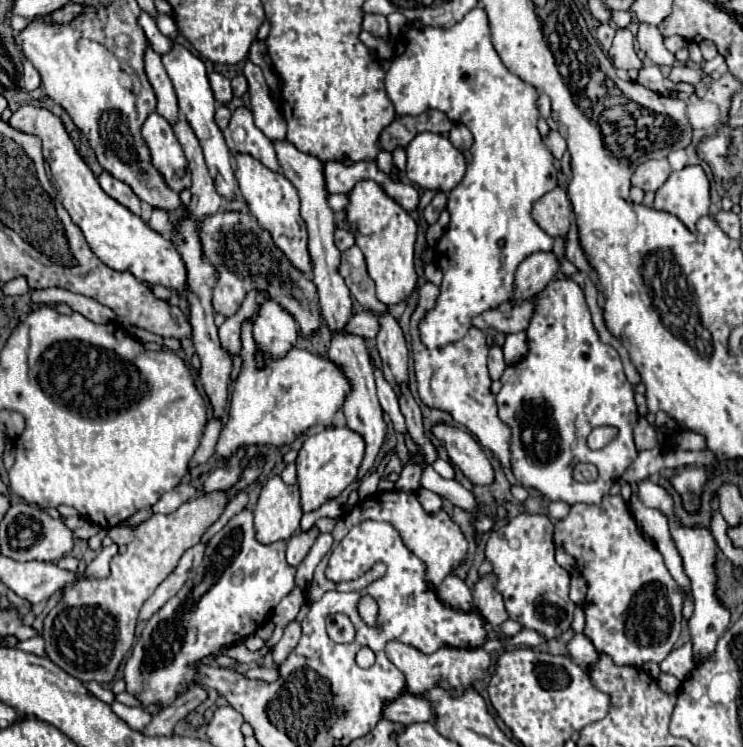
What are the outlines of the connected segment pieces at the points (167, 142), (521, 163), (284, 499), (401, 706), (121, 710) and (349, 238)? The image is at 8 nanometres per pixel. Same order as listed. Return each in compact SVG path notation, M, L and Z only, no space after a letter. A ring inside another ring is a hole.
M152 112L144 126L142 138L150 148L152 164L174 192L182 192L190 188L190 170L188 160L184 158L184 150L176 140L172 126L160 118L158 112Z
M474 8L472 12L468 12L464 16L462 22L454 24L452 28L448 30L442 30L442 28L434 28L434 26L424 26L422 22L412 22L410 28L398 36L396 40L396 46L394 46L394 58L392 58L392 66L386 74L386 92L396 108L396 114L400 116L416 116L416 114L422 114L426 112L426 108L434 108L434 110L440 110L444 112L454 124L464 124L468 126L468 130L472 132L474 136L474 146L472 146L472 162L468 164L466 168L466 174L462 178L462 182L450 190L448 194L448 210L450 210L450 224L448 224L448 230L446 234L438 240L436 244L436 262L438 262L438 268L444 272L444 278L442 278L442 284L440 284L440 296L436 300L436 306L422 318L420 322L420 340L422 344L428 348L428 350L434 350L434 348L442 348L442 346L448 346L452 342L458 342L460 338L464 338L464 334L470 330L472 326L472 318L482 314L484 310L490 310L490 308L498 308L500 304L504 302L510 302L512 300L512 294L514 294L514 274L516 274L516 268L518 264L524 260L524 250L528 250L528 256L534 254L534 252L548 252L552 248L552 238L548 234L544 234L544 230L532 220L532 206L538 198L542 198L548 190L556 188L558 186L558 172L556 172L556 166L554 166L554 156L552 152L548 150L548 146L542 142L540 138L540 132L536 128L536 120L538 120L538 108L536 108L536 88L526 84L524 80L520 80L516 74L512 74L500 60L498 52L494 50L492 46L492 36L490 36L490 30L488 30L488 18L486 18L486 12L482 8ZM498 240L506 240L506 246L500 248L498 246Z
M280 476L270 478L264 484L254 508L256 540L260 544L288 540L300 530L300 518L302 506L298 486L284 484Z
M400 694L396 700L384 704L382 718L408 726L408 722L428 722L432 720L430 702L414 694Z
M112 702L112 710L114 710L124 722L128 722L130 728L134 728L134 730L144 730L146 724L152 720L152 716L150 716L146 710L138 708L138 706L136 706L136 708L128 708L128 706L120 704L120 702Z
M336 230L336 236L334 236L334 242L336 242L336 248L338 250L348 250L352 244L354 244L354 236L346 230Z

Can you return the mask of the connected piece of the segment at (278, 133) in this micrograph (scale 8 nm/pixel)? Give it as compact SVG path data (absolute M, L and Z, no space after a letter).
M246 60L244 76L250 86L250 102L256 126L270 138L270 140L284 140L286 138L286 122L278 110L278 106L270 98L268 84L262 76L262 68Z

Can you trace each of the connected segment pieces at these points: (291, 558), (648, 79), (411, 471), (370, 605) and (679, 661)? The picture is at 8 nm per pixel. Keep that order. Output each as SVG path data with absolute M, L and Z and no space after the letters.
M312 528L312 530L298 532L296 536L292 536L288 540L288 548L286 548L286 562L290 566L298 566L302 562L302 558L306 556L306 552L310 550L310 546L314 544L314 540L316 540L318 534L320 532L316 528Z
M659 66L653 69L642 68L638 72L637 82L654 92L662 93L665 90L664 77Z
M406 464L400 472L400 478L394 482L394 488L404 492L416 492L420 488L420 466Z
M362 596L360 606L358 606L358 612L360 612L360 616L364 618L366 624L376 626L376 602L372 602L372 598Z
M686 642L684 646L680 648L674 648L662 662L660 662L660 672L666 672L666 674L672 674L676 676L678 680L684 680L692 668L694 668L694 662L692 662L692 642Z

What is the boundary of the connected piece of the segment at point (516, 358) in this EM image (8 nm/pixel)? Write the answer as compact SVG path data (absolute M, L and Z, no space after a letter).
M518 332L518 334L508 334L506 336L506 342L502 346L502 352L504 352L504 362L508 366L520 362L524 358L524 354L528 352L526 350L526 334L524 332Z

